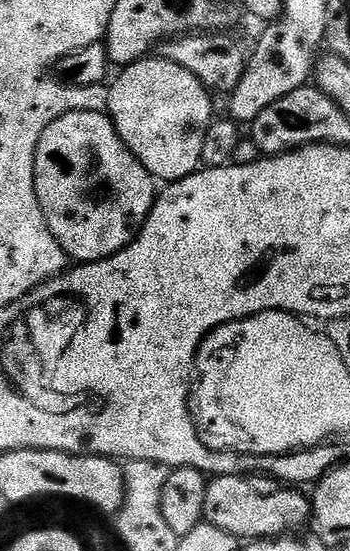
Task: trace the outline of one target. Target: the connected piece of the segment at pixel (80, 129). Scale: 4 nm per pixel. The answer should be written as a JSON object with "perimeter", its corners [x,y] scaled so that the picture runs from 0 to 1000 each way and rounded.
{"perimeter":[[[303,203],[174,209],[117,245],[100,283],[100,345],[129,405],[214,477],[334,463],[409,417],[449,356],[446,323],[369,274]]]}

